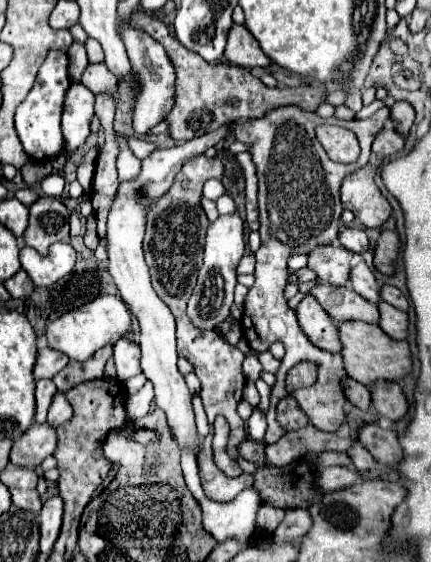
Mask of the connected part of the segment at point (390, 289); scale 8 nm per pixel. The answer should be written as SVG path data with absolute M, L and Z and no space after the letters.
M382 286L382 300L386 300L388 304L392 304L404 312L408 310L408 300L396 286Z

